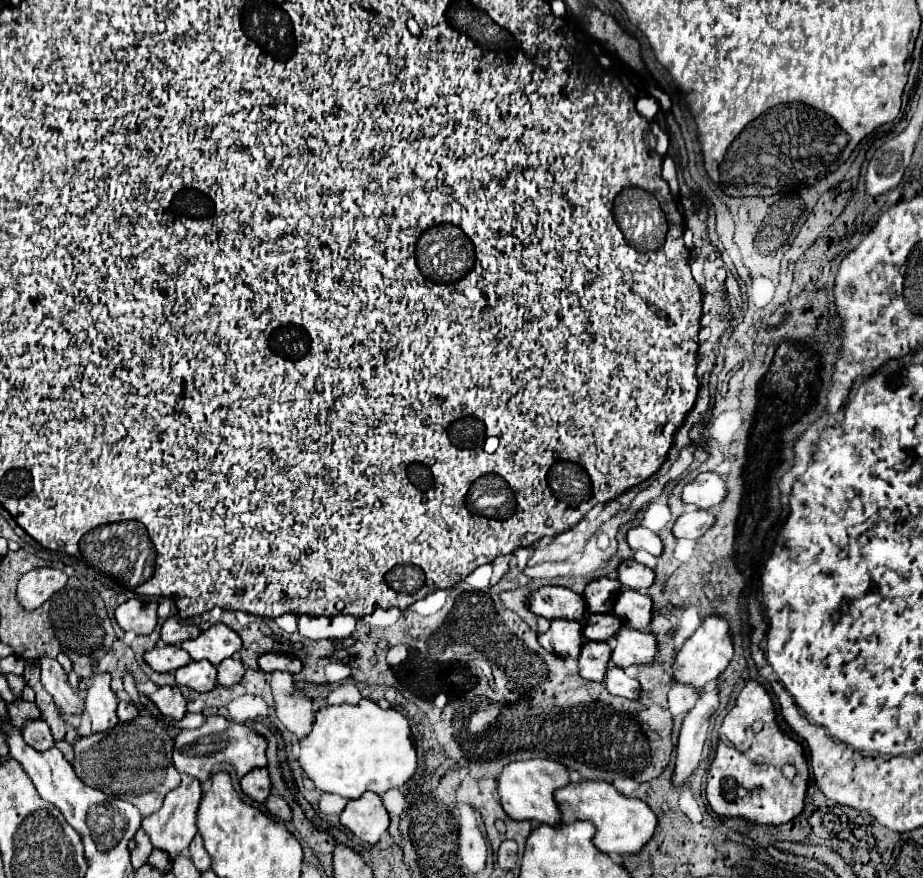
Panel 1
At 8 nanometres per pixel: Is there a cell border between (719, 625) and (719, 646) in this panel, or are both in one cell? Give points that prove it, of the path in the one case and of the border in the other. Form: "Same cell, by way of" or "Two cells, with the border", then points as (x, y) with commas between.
Same cell, by way of (717, 636)

